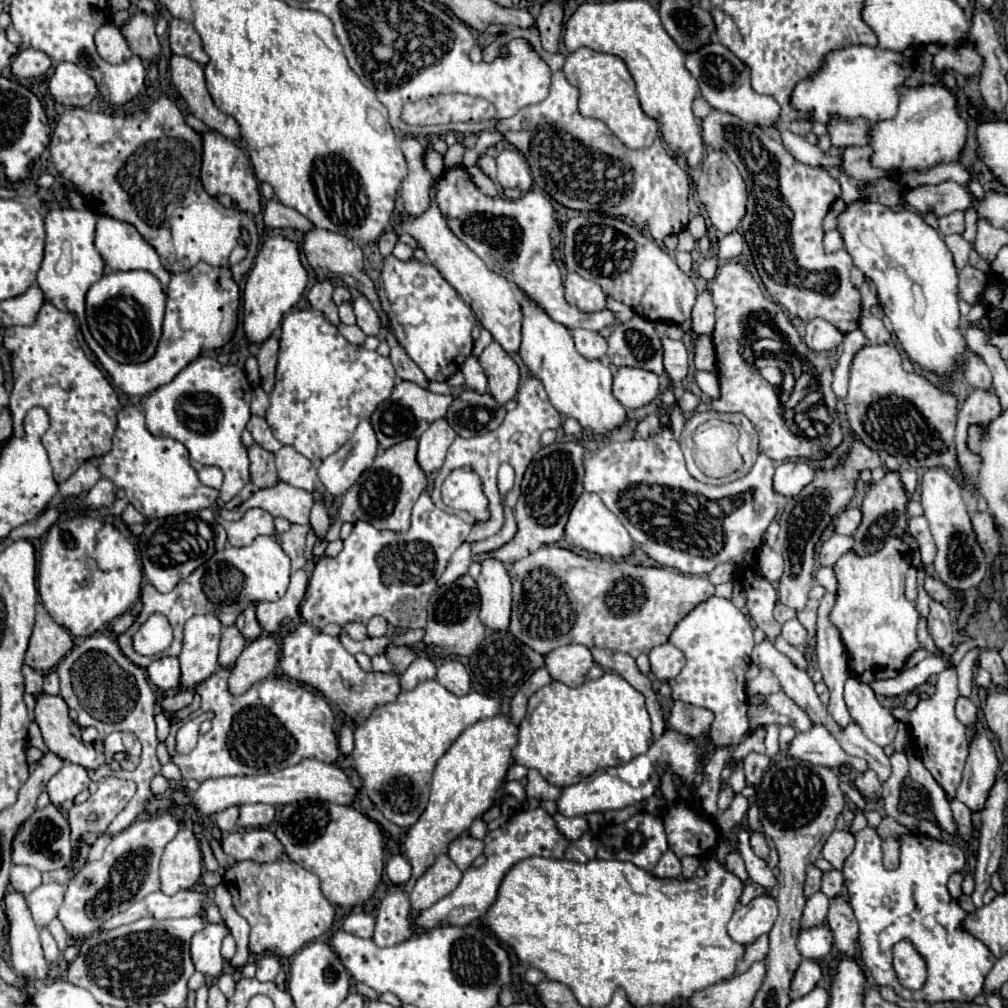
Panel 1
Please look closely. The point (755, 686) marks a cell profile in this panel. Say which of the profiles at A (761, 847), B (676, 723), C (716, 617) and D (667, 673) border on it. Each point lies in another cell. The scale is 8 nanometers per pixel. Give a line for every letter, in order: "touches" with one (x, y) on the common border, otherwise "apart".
A: apart
B: apart
C: touches (745, 690)
D: apart

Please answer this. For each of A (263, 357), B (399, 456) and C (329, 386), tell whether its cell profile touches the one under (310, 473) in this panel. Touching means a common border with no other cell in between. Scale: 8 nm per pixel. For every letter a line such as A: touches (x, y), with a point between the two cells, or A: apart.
A: apart
B: apart
C: touches (300, 452)

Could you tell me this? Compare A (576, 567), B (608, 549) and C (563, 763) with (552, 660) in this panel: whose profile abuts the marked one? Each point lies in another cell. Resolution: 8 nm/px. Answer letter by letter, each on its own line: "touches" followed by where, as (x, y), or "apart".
A: touches (568, 644)
B: apart
C: touches (568, 685)

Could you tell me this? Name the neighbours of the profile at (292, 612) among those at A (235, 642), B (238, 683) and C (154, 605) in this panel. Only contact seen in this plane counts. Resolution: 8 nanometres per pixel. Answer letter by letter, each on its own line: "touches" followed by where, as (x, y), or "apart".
A: apart
B: touches (269, 632)
C: touches (279, 597)

